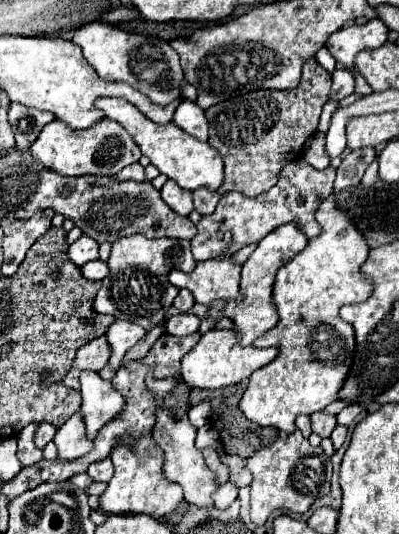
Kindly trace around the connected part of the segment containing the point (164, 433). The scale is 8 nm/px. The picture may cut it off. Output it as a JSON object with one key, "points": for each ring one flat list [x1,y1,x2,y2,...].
{"points":[[154,375,146,377,146,387,154,393,156,401,158,401,158,409,156,409,156,423,152,429,152,437,154,441,162,447,164,451,164,477,172,483,178,483,184,489,184,499,192,505,198,507,214,507,212,501,212,493,218,489,216,481,214,481,214,473,210,473,208,465,204,463,202,451,196,449,194,439,196,439,196,427,188,421,188,415,176,417,176,413,170,407,164,407,164,399,174,391,174,387,182,381,182,377,166,377,166,379,154,379]]}

